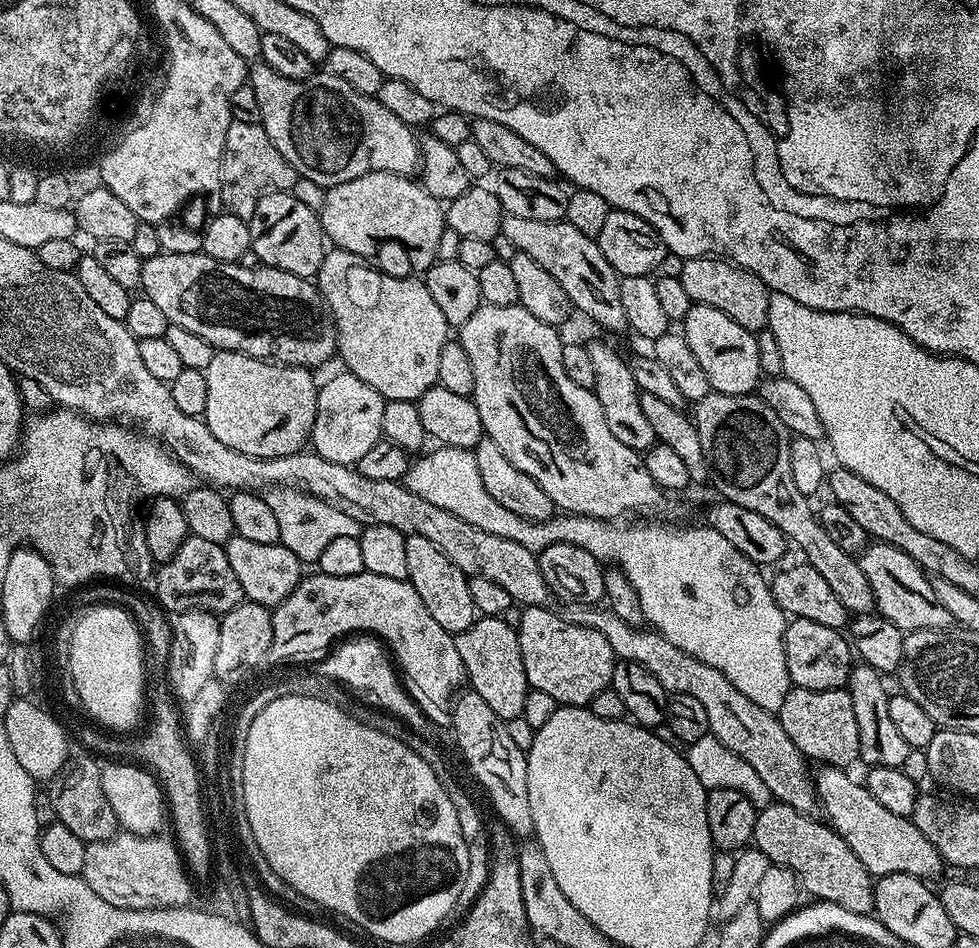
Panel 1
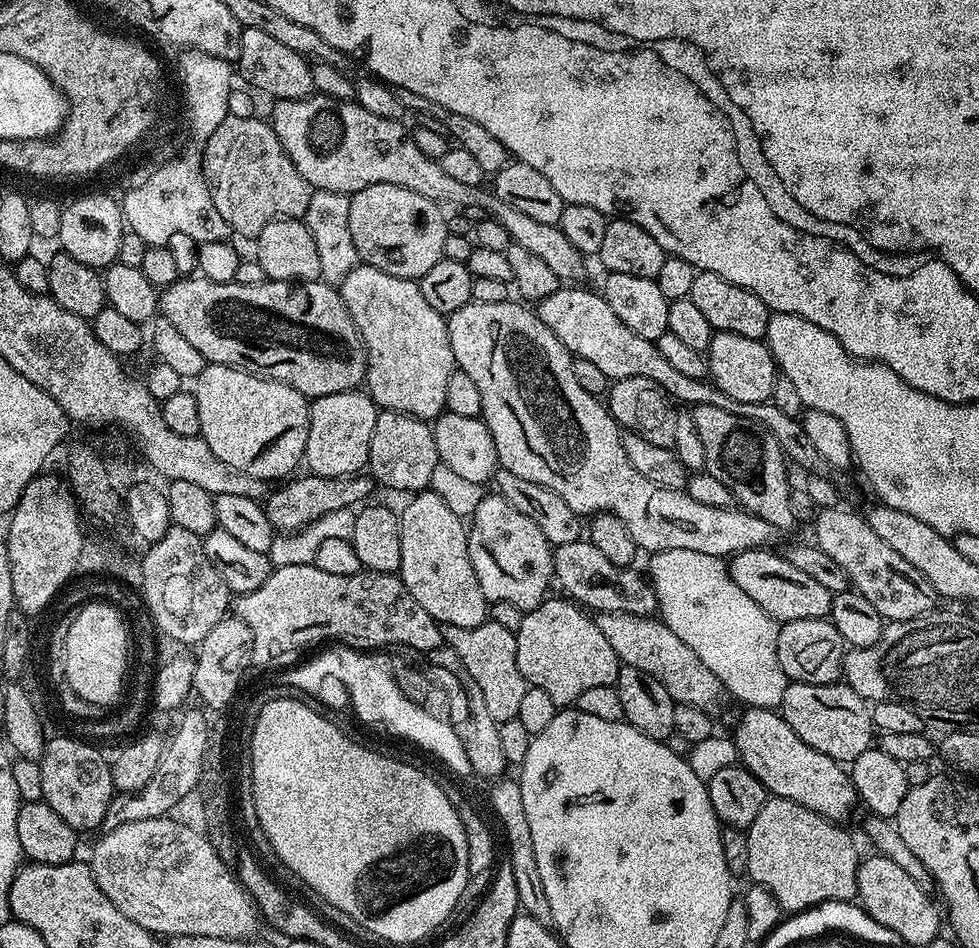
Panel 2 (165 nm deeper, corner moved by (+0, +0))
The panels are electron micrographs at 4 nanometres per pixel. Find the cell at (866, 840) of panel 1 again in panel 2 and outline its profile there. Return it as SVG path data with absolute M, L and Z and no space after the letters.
M748 706L736 720L732 740L736 743L739 763L749 768L772 796L781 796L790 802L798 802L828 820L844 822L848 808L857 807L858 797L851 775L839 760L806 746L794 730L785 722L779 711L759 706Z

